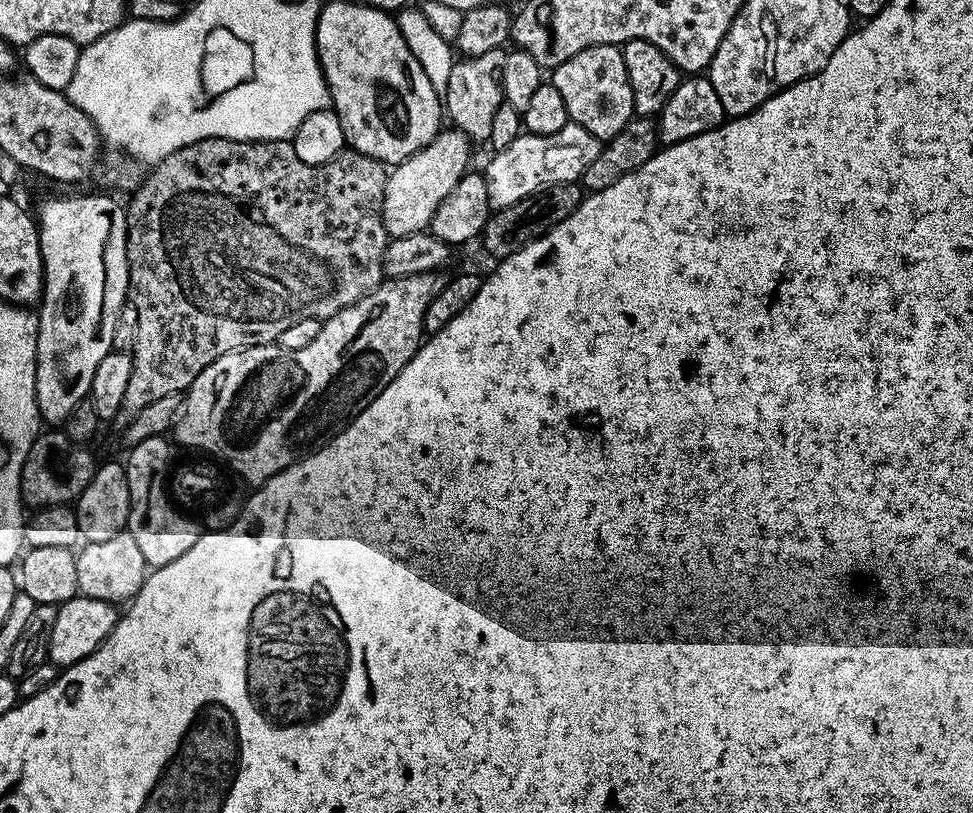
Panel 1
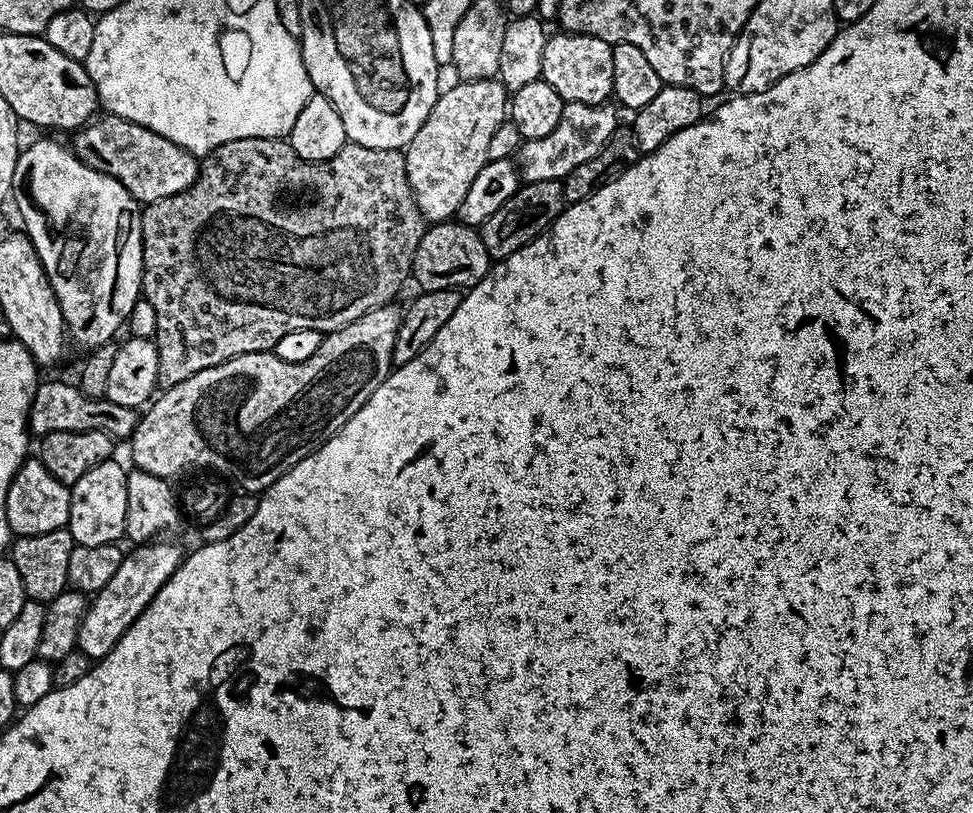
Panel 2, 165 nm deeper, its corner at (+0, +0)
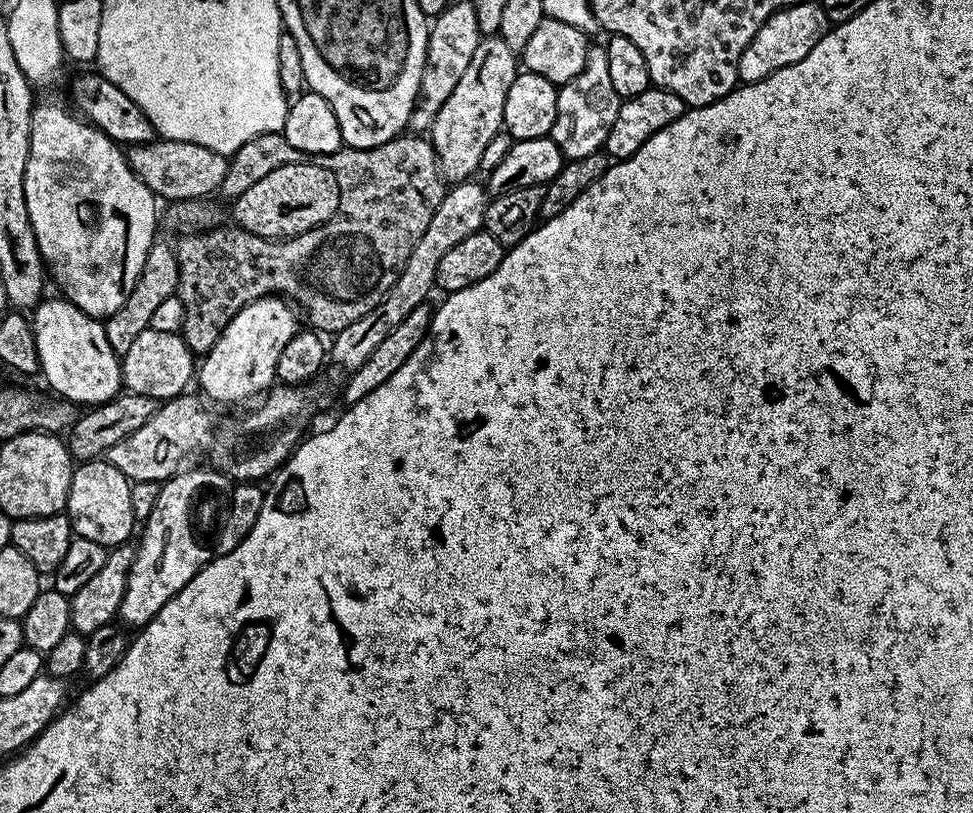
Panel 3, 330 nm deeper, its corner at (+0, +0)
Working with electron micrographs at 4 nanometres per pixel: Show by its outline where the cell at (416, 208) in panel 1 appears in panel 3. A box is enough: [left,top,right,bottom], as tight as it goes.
[430,34,517,182]

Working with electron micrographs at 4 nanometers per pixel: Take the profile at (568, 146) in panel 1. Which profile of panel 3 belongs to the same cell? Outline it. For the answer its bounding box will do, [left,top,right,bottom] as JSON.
[551,47,622,161]

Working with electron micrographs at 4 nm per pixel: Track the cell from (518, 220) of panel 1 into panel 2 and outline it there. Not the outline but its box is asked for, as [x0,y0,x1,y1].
[478,180,565,261]

